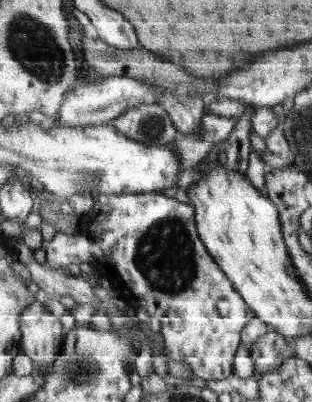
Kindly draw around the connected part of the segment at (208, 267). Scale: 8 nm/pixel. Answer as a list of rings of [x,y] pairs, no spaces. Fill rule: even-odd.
[[[157,192],[97,194],[92,197],[94,208],[78,219],[79,233],[69,237],[56,236],[47,244],[46,261],[50,267],[59,270],[69,263],[92,263],[97,276],[109,281],[110,289],[117,293],[121,291],[124,298],[161,323],[165,354],[181,363],[188,363],[192,375],[206,381],[231,377],[233,367],[235,369],[235,353],[241,345],[241,331],[257,314],[206,249],[195,223],[194,207]]]

